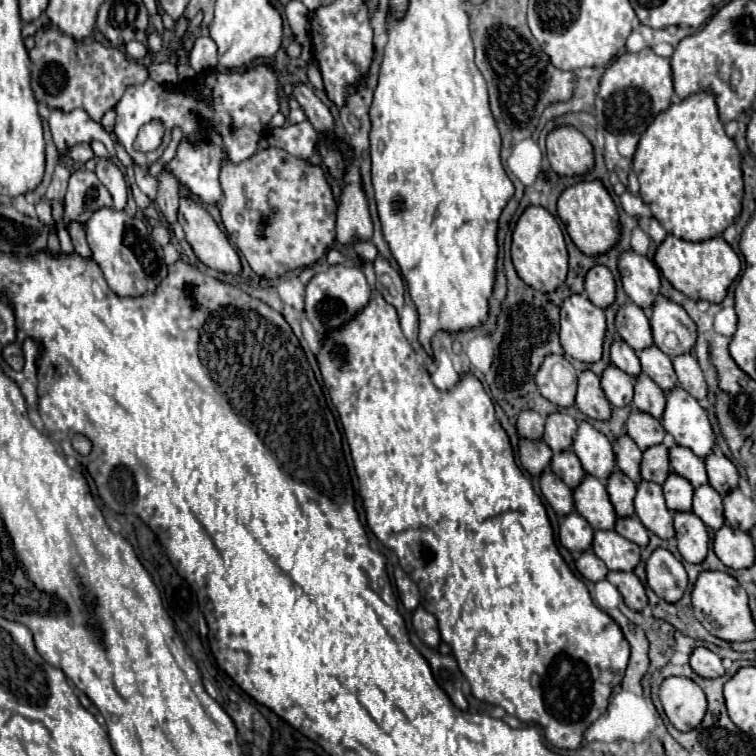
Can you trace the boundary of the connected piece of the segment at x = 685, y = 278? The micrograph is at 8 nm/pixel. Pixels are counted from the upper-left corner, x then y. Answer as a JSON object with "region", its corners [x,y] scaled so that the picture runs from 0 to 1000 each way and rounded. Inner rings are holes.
{"region":[[[881,311],[881,316],[868,332],[865,348],[892,382],[902,385],[913,396],[921,398],[934,396],[939,401],[955,401],[963,380],[979,361],[979,343],[955,313],[942,313],[937,319],[915,321],[915,319],[897,316],[892,311]]]}

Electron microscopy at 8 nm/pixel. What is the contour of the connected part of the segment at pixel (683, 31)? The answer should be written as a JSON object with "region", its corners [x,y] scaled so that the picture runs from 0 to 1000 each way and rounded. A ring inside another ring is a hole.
{"region":[[[840,22],[836,29],[836,42],[829,52],[840,54],[840,70],[823,70],[796,99],[794,120],[788,131],[788,160],[807,176],[849,179],[860,168],[862,157],[873,147],[881,147],[886,142],[886,131],[892,123],[886,79],[892,65],[907,46],[919,44],[923,38],[910,33],[888,33],[881,38],[862,38],[847,30],[847,25]],[[851,46],[861,46],[861,60],[853,60]],[[884,46],[889,49],[886,54],[884,54]]]}

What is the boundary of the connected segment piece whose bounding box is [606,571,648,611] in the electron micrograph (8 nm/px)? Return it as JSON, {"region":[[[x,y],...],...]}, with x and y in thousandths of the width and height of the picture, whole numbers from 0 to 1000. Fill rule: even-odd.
{"region":[[[810,755],[802,763],[825,790],[825,798],[836,808],[849,808],[857,800],[857,790],[852,782],[852,774],[839,758],[823,758],[823,755]]]}

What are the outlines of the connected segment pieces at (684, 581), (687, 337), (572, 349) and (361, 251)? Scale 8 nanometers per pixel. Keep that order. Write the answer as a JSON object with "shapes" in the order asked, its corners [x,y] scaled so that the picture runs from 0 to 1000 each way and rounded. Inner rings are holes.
{"shapes":[[[[868,726],[854,745],[857,774],[862,782],[884,795],[894,798],[910,779],[910,761],[905,747],[881,726]]],[[[873,393],[862,406],[862,443],[865,456],[884,472],[913,467],[921,456],[921,427],[897,401]],[[892,446],[892,454],[884,448]]],[[[751,390],[741,411],[741,454],[746,464],[770,480],[788,480],[796,475],[799,446],[799,411],[783,403],[775,390]]],[[[479,319],[479,321],[471,321],[471,335],[476,337],[476,343],[481,343],[484,348],[495,348],[495,343],[500,340],[500,332],[497,327],[489,321],[489,319]]]]}

